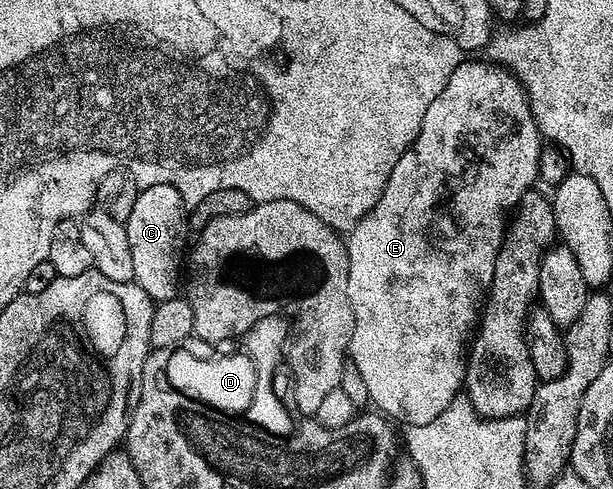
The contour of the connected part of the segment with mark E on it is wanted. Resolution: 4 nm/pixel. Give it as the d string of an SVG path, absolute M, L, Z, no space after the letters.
M464 60L463 64L453 71L453 75L449 75L445 87L439 92L437 99L429 103L421 119L421 131L417 135L415 144L399 156L377 203L345 237L349 263L347 294L355 324L355 330L351 336L349 359L357 367L357 371L361 371L361 379L365 379L365 387L369 387L370 404L392 422L400 421L400 426L403 427L424 425L432 419L437 419L437 415L441 415L441 411L445 411L445 407L449 407L452 399L464 388L465 346L481 316L481 302L493 279L493 267L497 263L503 234L509 224L509 214L534 186L531 184L534 183L535 176L539 173L541 134L533 119L533 111L526 91L523 90L522 83L508 69L488 63L486 60L483 61Z

